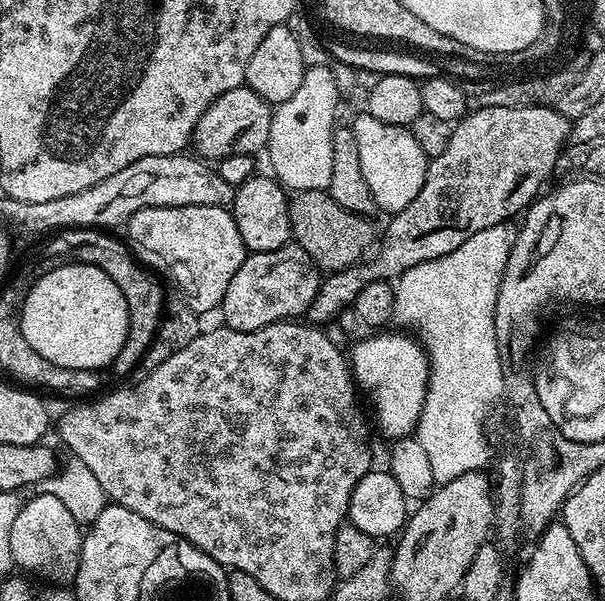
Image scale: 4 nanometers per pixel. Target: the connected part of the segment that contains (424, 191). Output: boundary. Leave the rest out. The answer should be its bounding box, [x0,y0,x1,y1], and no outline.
[305,104,573,326]

